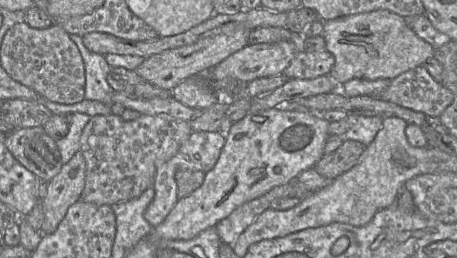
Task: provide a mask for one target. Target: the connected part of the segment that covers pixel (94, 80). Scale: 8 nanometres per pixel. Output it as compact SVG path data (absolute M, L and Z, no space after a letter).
M71 34L70 38L77 45L85 67L85 99L111 105L114 90L107 82L111 67L105 57L89 51L81 36Z

